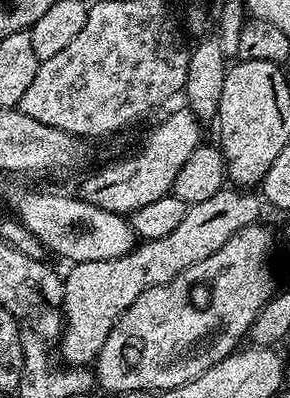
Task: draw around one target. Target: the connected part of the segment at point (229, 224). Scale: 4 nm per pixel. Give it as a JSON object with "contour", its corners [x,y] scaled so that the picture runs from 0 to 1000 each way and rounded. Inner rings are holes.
{"contour":[[[814,467],[762,472],[738,497],[710,508],[655,513],[641,548],[628,548],[603,578],[559,598],[472,611],[414,648],[366,648],[338,658],[248,663],[221,709],[221,832],[200,857],[200,894],[234,920],[303,920],[352,879],[352,859],[414,804],[414,794],[507,724],[586,709],[628,678],[724,648],[821,578],[886,560],[900,550],[903,503],[879,480],[831,477]],[[210,894],[210,899],[207,899]]]}

